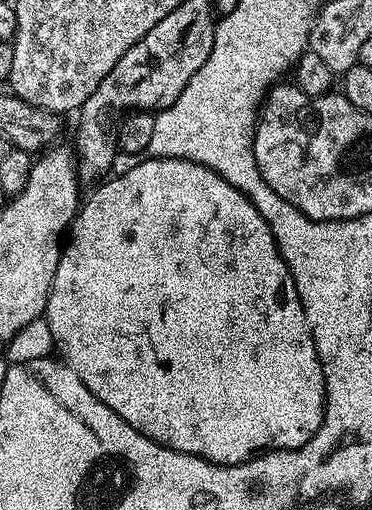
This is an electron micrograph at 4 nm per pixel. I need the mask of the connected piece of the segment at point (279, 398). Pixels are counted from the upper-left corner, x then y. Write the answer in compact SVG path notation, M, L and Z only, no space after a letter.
M149 156L135 162L138 163L119 178L107 177L94 188L99 190L92 191L87 198L85 195L78 215L70 223L62 255L56 264L56 276L52 276L52 288L48 292L44 315L48 328L52 328L54 348L61 361L78 373L96 400L108 404L120 420L128 420L136 432L176 452L215 462L217 466L238 466L259 454L272 450L295 450L308 444L308 440L312 440L312 436L321 430L326 411L322 361L318 359L296 284L286 261L280 256L264 216L260 216L260 212L256 212L252 203L239 190L232 188L228 180L224 180L215 170L204 168L204 164Z

